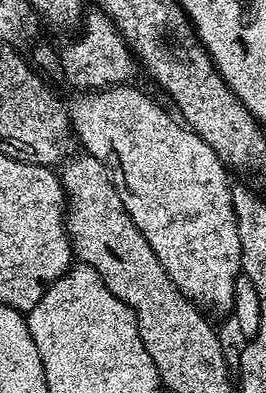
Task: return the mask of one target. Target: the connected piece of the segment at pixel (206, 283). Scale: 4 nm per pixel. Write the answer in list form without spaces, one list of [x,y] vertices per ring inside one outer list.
[[[112,85],[107,89],[88,89],[83,93],[76,93],[72,103],[70,99],[70,118],[79,146],[81,143],[87,154],[93,155],[98,161],[102,161],[102,165],[108,167],[108,172],[112,174],[112,182],[116,184],[116,192],[126,209],[126,213],[130,213],[134,225],[138,225],[142,237],[146,237],[146,241],[150,241],[150,249],[154,249],[158,261],[162,261],[162,265],[166,269],[166,273],[170,273],[174,285],[178,285],[180,292],[201,308],[217,307],[218,310],[224,311],[224,313],[231,312],[232,302],[234,301],[234,285],[236,284],[236,278],[242,273],[242,268],[240,266],[238,225],[236,224],[236,214],[232,204],[233,184],[228,183],[230,171],[224,160],[219,159],[214,153],[214,149],[210,149],[210,145],[206,145],[206,141],[202,141],[202,137],[198,137],[191,127],[185,125],[179,118],[173,117],[171,119],[150,96],[135,91],[132,85]]]

